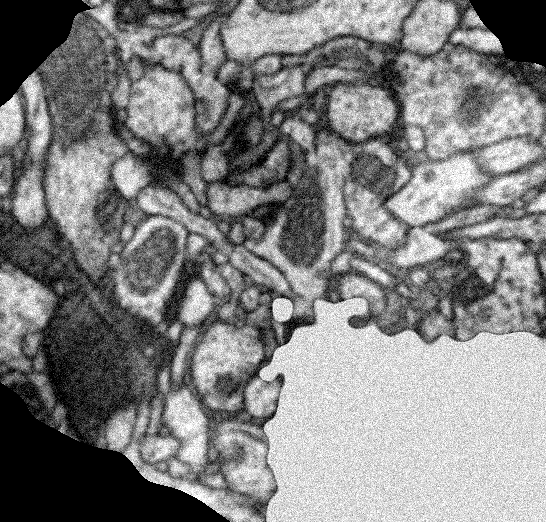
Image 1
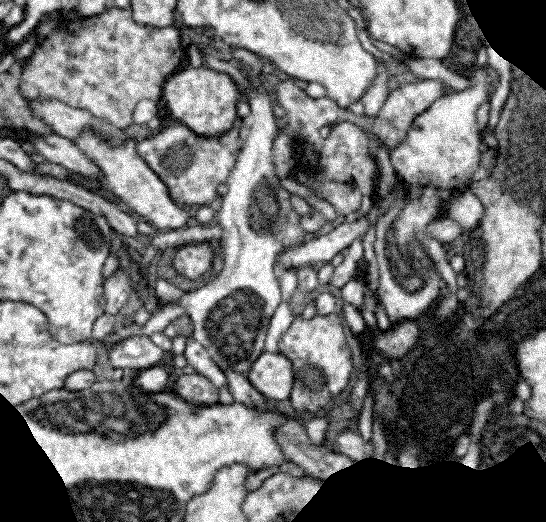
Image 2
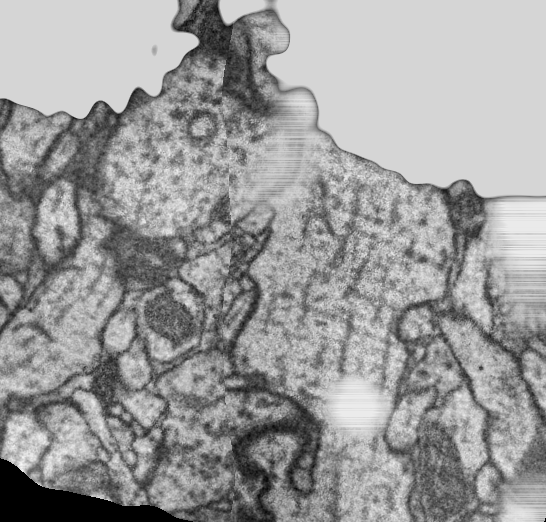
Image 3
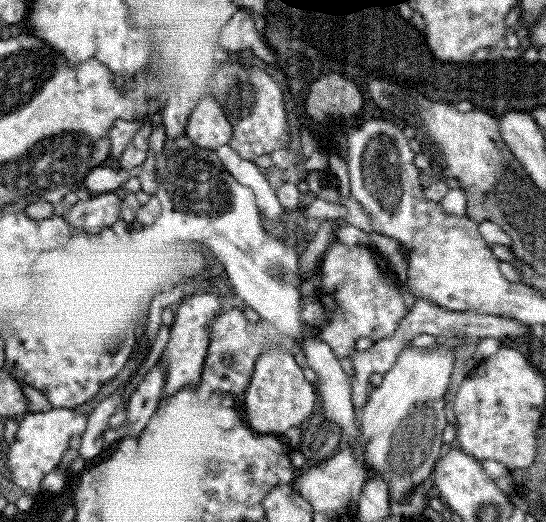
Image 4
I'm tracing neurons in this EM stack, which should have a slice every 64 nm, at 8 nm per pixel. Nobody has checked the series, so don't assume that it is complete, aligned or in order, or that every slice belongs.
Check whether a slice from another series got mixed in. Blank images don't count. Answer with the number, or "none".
3

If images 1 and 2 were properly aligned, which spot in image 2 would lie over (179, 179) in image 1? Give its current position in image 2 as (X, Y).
(416, 204)

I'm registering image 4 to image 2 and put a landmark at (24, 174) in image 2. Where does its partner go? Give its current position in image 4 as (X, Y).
(87, 419)

